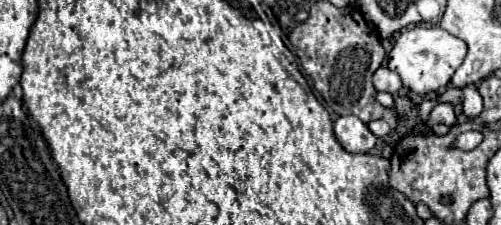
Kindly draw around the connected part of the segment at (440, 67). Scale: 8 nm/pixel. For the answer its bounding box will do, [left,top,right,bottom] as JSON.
[388,26,466,96]

